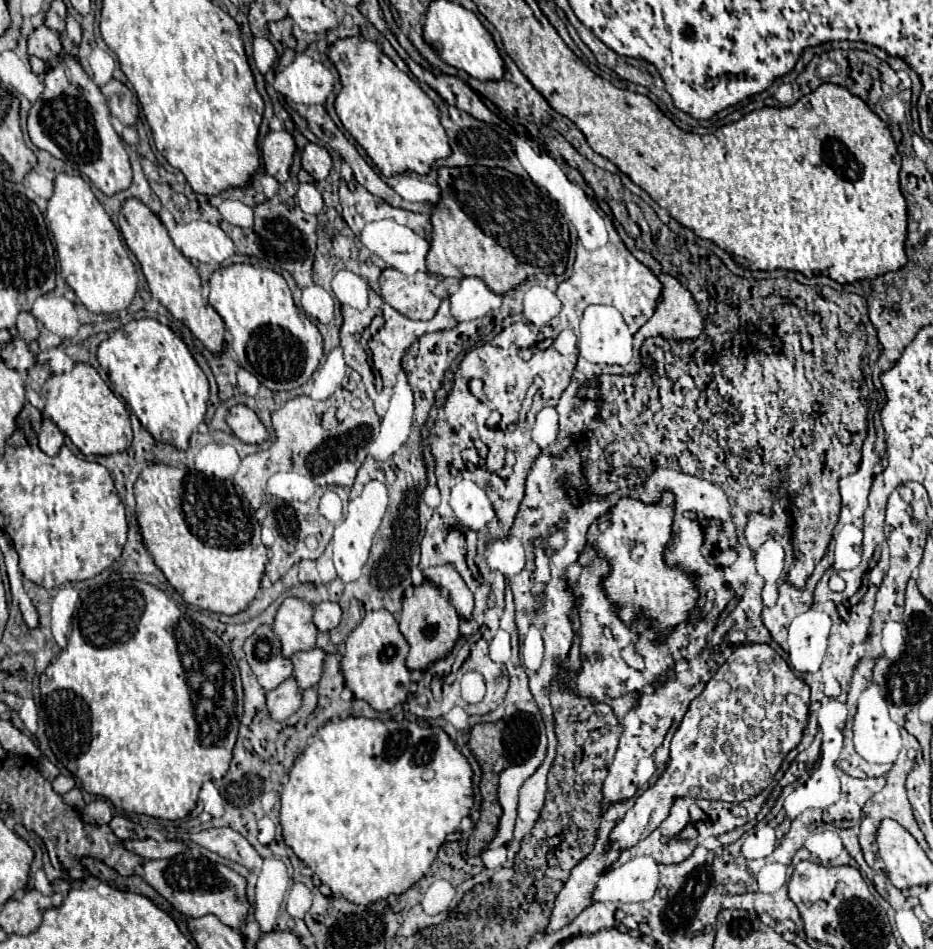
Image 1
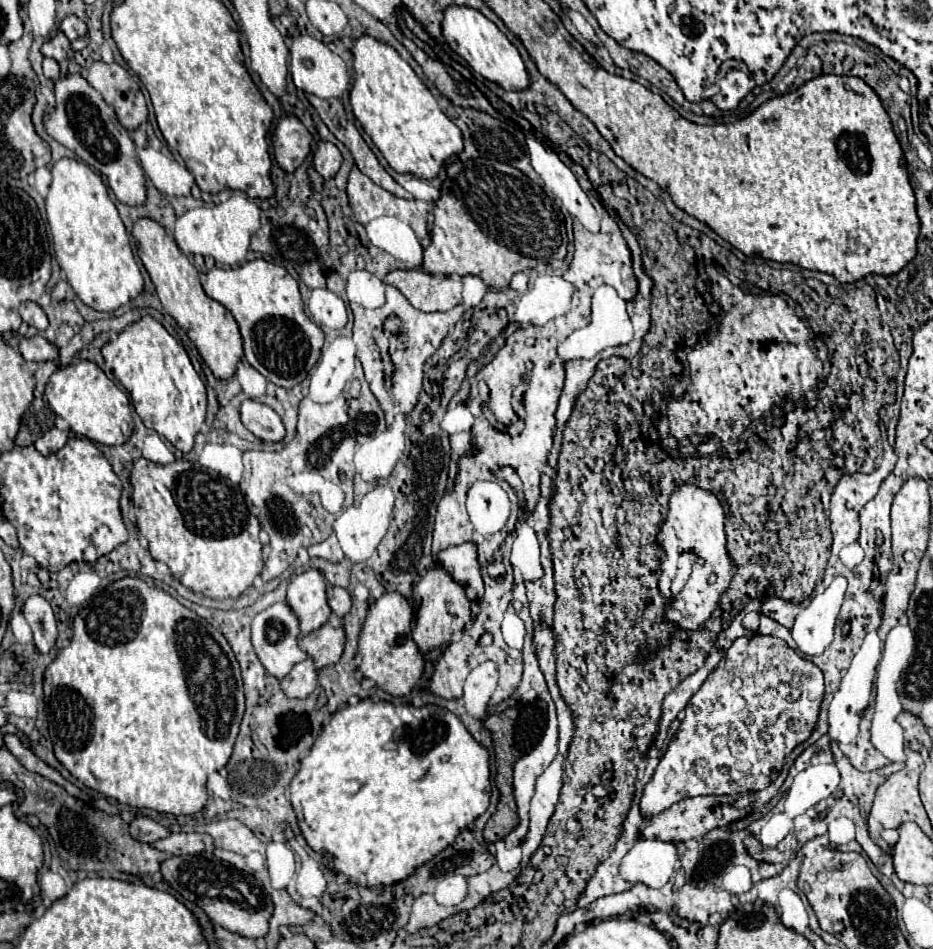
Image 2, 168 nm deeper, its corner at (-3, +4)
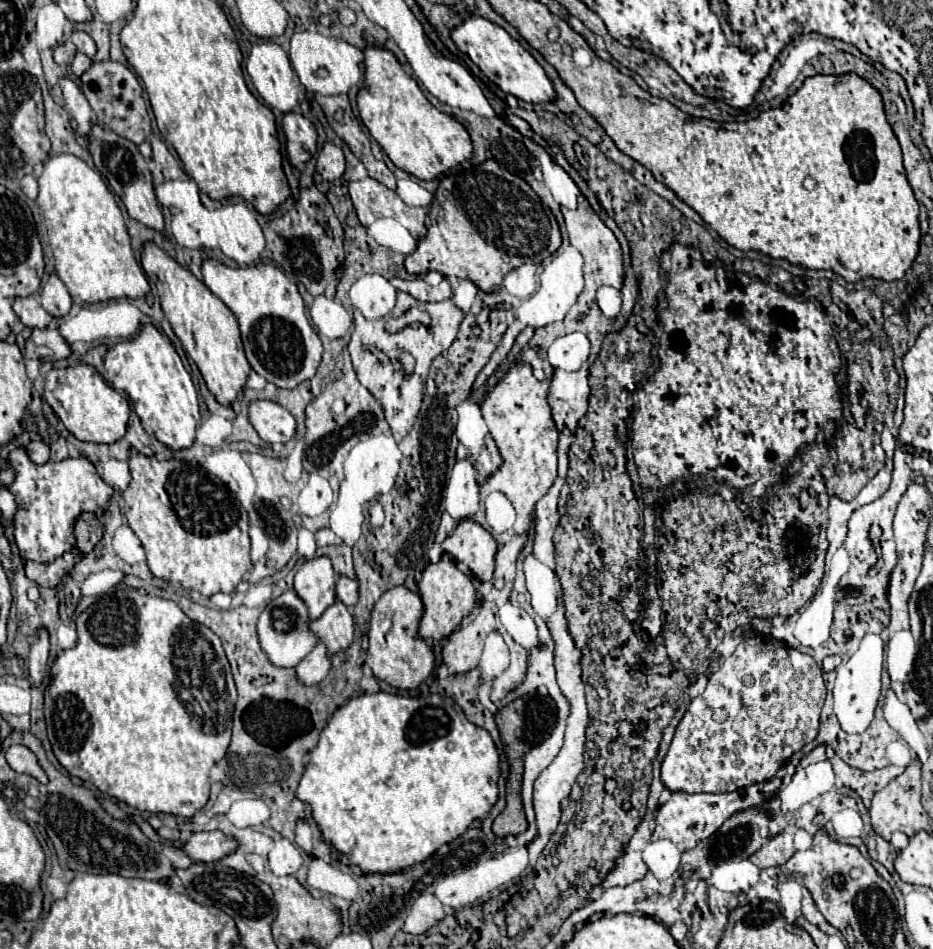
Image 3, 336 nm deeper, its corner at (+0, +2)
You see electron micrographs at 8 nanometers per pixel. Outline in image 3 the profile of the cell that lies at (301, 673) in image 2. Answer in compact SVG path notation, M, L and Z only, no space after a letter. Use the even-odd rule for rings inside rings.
M318 643L300 665L296 665L296 677L302 685L318 685L330 671L330 657L326 655L326 647Z

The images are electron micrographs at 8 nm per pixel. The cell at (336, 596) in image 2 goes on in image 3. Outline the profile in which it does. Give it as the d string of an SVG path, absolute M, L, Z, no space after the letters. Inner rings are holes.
M338 577L336 581L336 599L346 607L354 607L358 601L358 581L348 577Z

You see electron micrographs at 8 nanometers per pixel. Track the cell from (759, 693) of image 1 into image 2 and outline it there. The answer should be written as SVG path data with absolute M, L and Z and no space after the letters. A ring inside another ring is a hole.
M761 633L739 637L685 707L685 719L661 757L653 779L645 785L641 811L645 815L657 815L687 797L741 795L765 789L777 779L785 755L789 755L799 743L807 741L813 733L823 695L825 685L821 669L795 653L783 639Z

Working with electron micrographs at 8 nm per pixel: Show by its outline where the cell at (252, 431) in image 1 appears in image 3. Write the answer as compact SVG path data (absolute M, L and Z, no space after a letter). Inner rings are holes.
M252 401L248 407L248 419L260 439L272 445L290 441L296 431L294 417L272 401Z

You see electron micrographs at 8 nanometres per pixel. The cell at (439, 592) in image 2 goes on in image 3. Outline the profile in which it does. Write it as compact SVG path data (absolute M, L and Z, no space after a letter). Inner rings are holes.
M442 555L442 559L436 565L428 565L422 573L422 579L418 583L420 589L420 597L424 603L424 615L420 619L420 627L418 627L418 637L428 641L440 641L444 637L448 637L450 633L454 633L462 619L474 609L474 585L472 579L468 575L464 575L456 563L448 557Z

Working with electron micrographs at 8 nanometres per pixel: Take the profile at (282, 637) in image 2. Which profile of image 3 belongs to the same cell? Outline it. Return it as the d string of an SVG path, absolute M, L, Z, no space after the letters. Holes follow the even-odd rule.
M286 591L280 597L272 599L258 619L258 641L266 657L276 667L296 667L318 643L316 635L308 629L308 609L294 591Z

